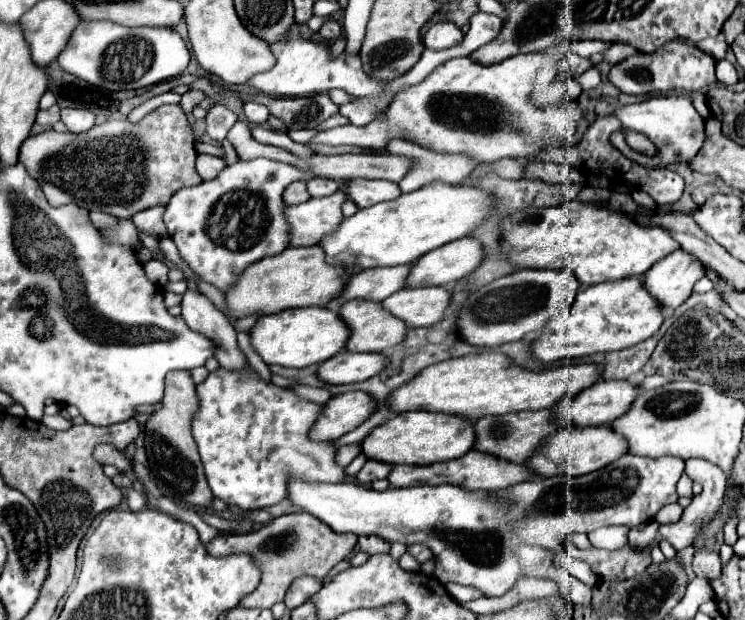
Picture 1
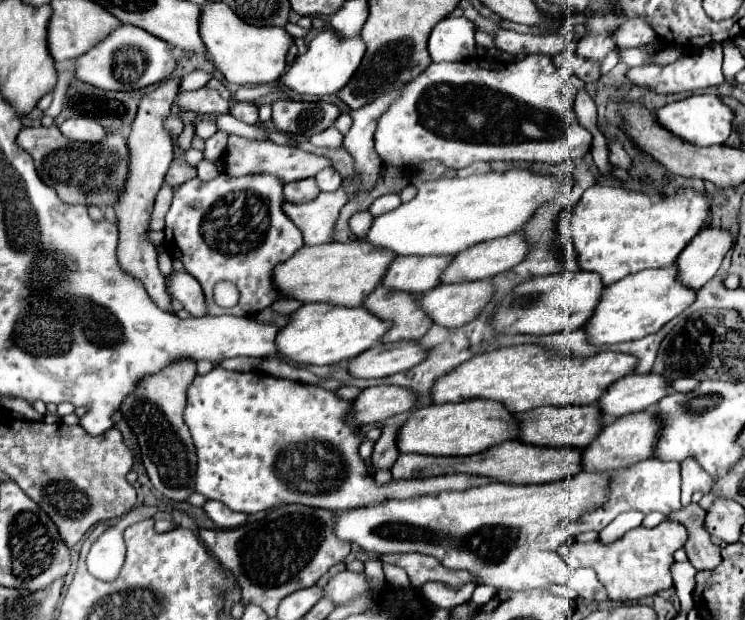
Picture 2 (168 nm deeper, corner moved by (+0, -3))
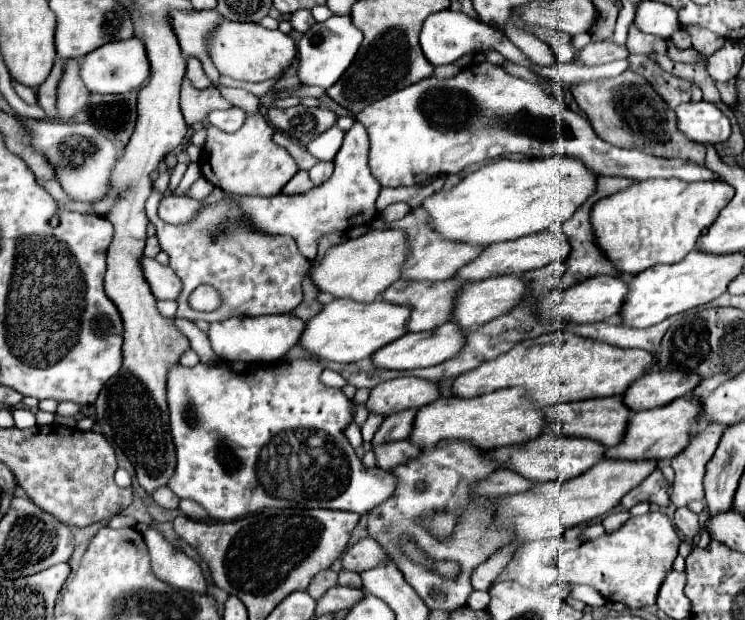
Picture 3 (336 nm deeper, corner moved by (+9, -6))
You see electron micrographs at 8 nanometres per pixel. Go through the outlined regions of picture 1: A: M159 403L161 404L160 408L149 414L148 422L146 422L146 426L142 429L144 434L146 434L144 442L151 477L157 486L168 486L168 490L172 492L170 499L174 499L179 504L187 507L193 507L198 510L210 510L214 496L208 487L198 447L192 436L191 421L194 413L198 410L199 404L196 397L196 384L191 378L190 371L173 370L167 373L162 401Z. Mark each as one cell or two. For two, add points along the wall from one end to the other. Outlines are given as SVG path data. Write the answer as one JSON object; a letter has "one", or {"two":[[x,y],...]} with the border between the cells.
{"A":"one"}

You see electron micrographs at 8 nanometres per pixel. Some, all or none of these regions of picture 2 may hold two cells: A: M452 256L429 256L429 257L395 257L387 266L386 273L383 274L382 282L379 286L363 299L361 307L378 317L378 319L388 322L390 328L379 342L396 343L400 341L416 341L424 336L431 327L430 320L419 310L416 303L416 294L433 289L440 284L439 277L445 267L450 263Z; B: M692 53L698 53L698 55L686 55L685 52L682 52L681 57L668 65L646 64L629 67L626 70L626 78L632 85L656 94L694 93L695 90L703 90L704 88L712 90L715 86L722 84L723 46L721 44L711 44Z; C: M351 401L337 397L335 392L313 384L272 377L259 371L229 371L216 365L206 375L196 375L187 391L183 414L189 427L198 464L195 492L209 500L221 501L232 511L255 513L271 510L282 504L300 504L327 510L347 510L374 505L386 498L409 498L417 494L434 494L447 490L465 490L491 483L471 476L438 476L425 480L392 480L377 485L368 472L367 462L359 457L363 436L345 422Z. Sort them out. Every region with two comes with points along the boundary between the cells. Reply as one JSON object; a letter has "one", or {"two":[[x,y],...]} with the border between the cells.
{"A":{"two":[[379,286],[397,291],[415,294]]},"B":"one","C":"one"}

